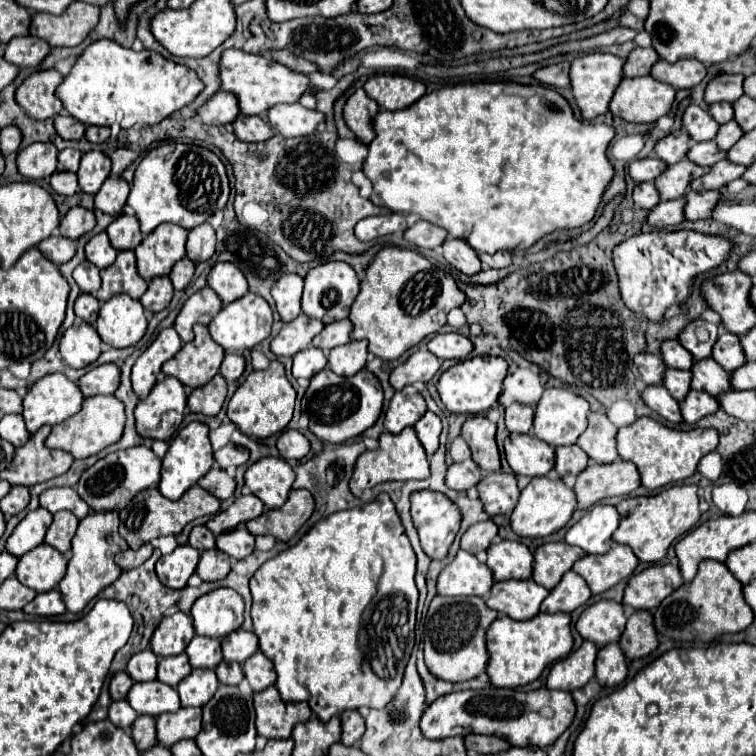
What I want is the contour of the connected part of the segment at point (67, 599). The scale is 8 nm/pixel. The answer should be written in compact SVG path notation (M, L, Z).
M89 512L89 516L85 516L79 522L77 534L73 536L73 554L67 566L67 574L59 582L59 592L69 612L79 614L103 588L107 588L121 574L121 568L115 564L113 558L117 552L127 550L129 546L119 536L117 528L119 528L117 512Z

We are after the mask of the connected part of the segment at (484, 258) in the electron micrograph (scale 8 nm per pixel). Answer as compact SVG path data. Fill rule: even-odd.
M497 252L497 254L479 254L479 260L483 262L483 268L507 268L511 266L511 254L509 252Z

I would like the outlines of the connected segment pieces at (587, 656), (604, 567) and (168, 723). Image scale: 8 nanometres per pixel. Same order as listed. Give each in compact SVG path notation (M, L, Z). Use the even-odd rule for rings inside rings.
M583 642L581 648L551 666L551 672L547 676L547 688L565 692L583 688L595 674L595 656L597 646L593 642Z
M615 544L607 554L599 556L583 556L573 564L573 572L577 572L589 586L593 594L601 594L631 576L637 568L639 560L629 546Z
M179 708L177 712L167 712L157 716L157 742L171 748L183 738L195 738L201 732L201 708Z

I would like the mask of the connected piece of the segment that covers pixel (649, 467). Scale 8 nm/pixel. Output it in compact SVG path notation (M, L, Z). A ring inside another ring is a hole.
M637 418L633 424L619 428L617 432L617 450L623 460L631 460L639 474L641 486L647 490L657 490L667 484L675 484L695 474L699 460L717 448L719 436L715 430L673 430L663 426L653 418Z

